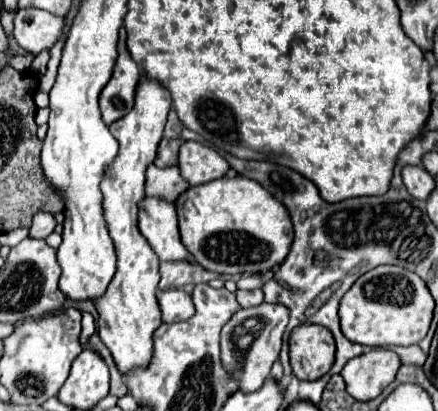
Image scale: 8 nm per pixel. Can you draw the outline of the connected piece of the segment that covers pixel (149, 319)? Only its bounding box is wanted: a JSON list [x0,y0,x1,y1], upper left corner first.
[92,74,172,374]

